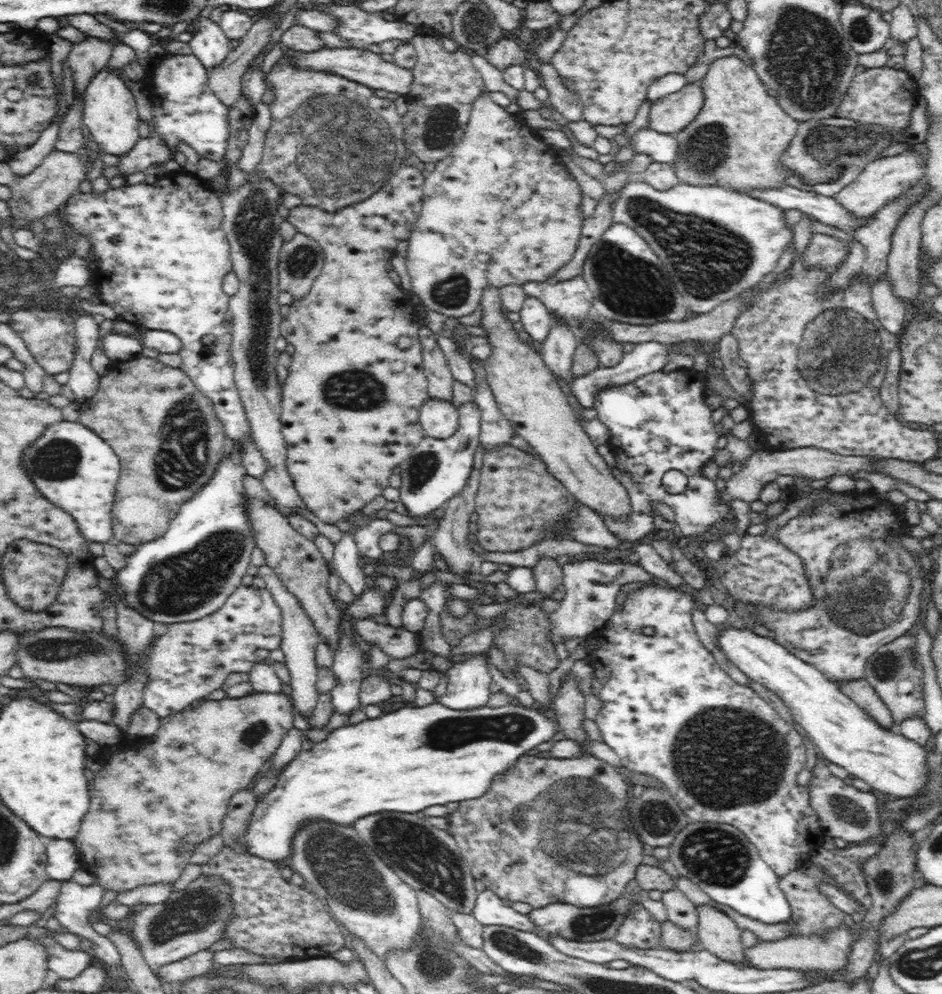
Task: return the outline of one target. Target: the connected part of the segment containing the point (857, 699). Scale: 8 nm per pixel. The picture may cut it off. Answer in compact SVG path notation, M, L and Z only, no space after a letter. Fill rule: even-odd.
M864 679L836 682L839 689L848 695L860 708L870 713L872 718L883 726L885 730L895 730L896 725L892 721L890 709L882 702L874 687Z

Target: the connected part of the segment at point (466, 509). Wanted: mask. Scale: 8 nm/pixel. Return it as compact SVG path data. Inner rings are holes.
M472 468L468 482L464 484L464 488L453 496L444 504L445 514L438 524L438 528L434 532L434 544L437 552L443 556L448 565L449 570L454 574L476 574L480 573L480 566L482 566L482 558L476 553L468 543L471 514L475 511L475 498L479 488L479 471Z

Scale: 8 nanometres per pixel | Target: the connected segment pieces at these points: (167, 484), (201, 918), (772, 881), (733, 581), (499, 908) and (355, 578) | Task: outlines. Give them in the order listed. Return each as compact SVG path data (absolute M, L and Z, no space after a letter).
M142 355L113 362L108 374L100 377L96 394L89 399L87 409L80 416L81 421L108 444L112 444L112 450L120 460L120 480L112 507L111 543L138 545L155 541L166 532L180 505L190 500L211 479L224 456L224 427L216 417L212 402L197 391L192 379L182 369Z
M198 876L184 890L173 890L165 901L151 901L134 918L132 938L154 971L165 964L178 962L220 939L224 924L234 916L230 903L230 883L216 876Z
M690 821L667 847L668 859L680 877L690 879L717 903L766 924L790 920L791 906L780 890L780 877L762 861L759 850L734 825Z
M745 534L737 551L728 550L720 560L712 561L711 565L718 572L728 593L742 604L755 608L765 606L778 611L802 611L816 602L815 590L808 582L801 558L780 544L774 536Z
M490 889L479 897L471 914L484 926L504 925L524 932L536 932L536 923L527 914L521 914L511 906L504 905L504 900Z
M373 514L368 517L363 516L348 519L350 523L354 523L354 530L352 532L344 532L341 540L335 544L333 551L332 564L334 564L337 574L350 586L356 598L360 598L362 592L366 590L369 578L364 575L358 565L361 554L353 536L360 527L367 525L372 519L376 519Z

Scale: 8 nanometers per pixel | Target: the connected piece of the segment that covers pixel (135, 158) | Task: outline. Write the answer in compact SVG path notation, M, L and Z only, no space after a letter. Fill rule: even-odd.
M155 137L141 138L136 147L125 156L120 157L118 166L105 166L102 177L110 181L118 176L127 176L143 172L149 166L161 164L174 158L174 153Z

